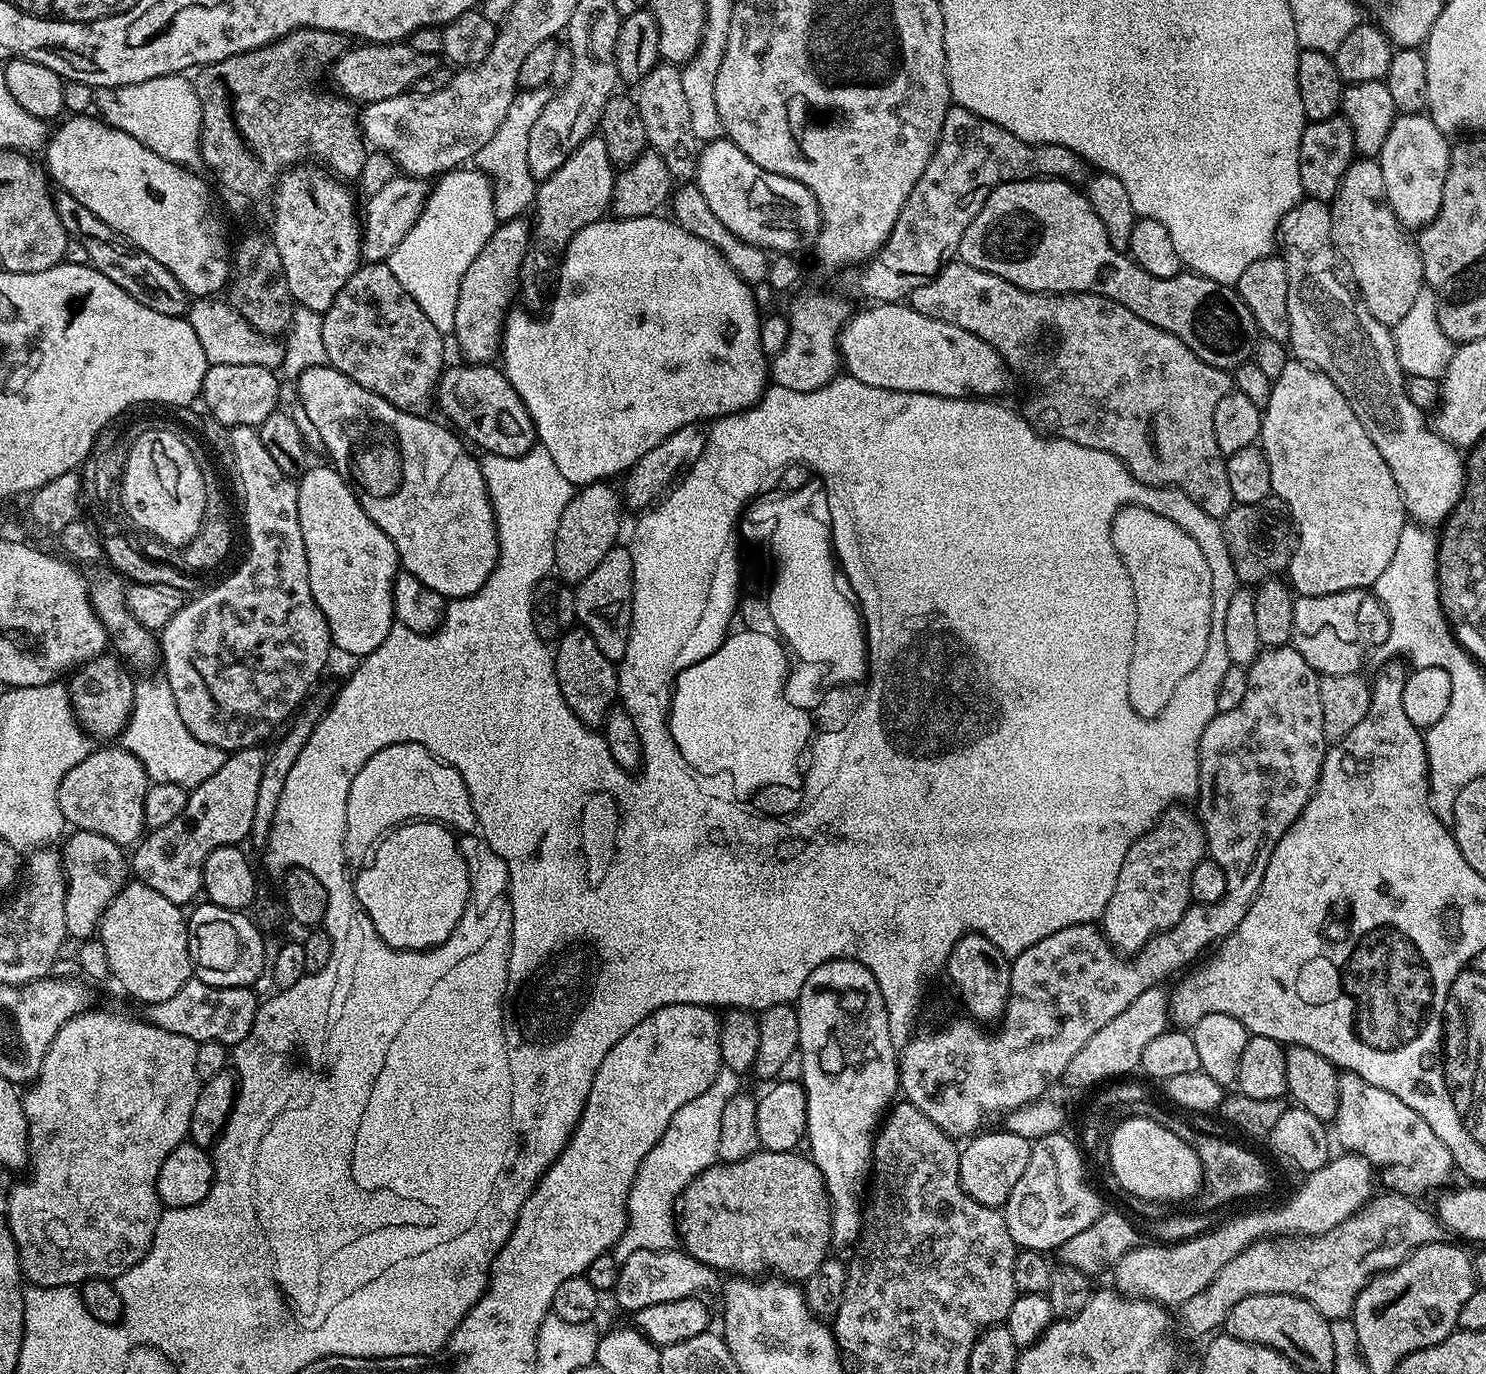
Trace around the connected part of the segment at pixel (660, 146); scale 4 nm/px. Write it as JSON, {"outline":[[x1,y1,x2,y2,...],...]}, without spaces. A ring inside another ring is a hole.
{"outline":[[667,62,657,63,650,74,639,81,640,93,635,93,636,111,646,126,648,148,659,154,680,182,692,182,696,178,698,141,691,129,689,103,682,90,681,69]]}

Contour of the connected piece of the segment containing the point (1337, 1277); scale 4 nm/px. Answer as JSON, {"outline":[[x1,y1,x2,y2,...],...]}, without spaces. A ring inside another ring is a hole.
{"outline":[[1387,1194,1379,1198,1373,1198,1356,1212,1346,1222,1342,1222,1334,1230,1330,1230,1321,1236,1293,1235,1287,1238,1269,1238,1260,1240,1257,1244,1251,1244,1238,1258,1232,1258,1194,1298,1190,1298,1185,1304,1179,1305,1180,1320,1178,1316,1178,1328,1188,1336,1204,1336,1215,1333,1223,1325,1224,1319,1247,1296,1258,1294,1290,1294,1294,1298,1302,1298,1310,1302,1329,1322,1335,1320,1347,1320,1351,1317,1352,1308,1361,1290,1367,1284,1379,1276,1382,1272,1391,1272,1398,1267,1414,1250,1418,1250,1427,1244,1439,1244,1445,1239,1446,1228,1431,1211,1428,1212,1413,1197,1399,1194]]}

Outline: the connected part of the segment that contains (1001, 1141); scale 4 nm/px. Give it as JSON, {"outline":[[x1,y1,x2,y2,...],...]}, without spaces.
{"outline":[[984,1130,973,1135,965,1144,968,1145,963,1145,960,1153,960,1184,970,1198,991,1208,1000,1208,1010,1198,1010,1190,1018,1186,1018,1178,1022,1178,1026,1162,1030,1162,1033,1141,1007,1130]]}

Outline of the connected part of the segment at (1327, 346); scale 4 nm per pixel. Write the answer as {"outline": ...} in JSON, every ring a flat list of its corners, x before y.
{"outline":[[1301,199,1280,219,1278,244,1288,275,1286,310,1290,314,1290,334,1287,343,1291,355,1311,368,1324,372,1326,378,1330,378,1330,382,1342,390,1346,402,1350,402,1354,414,1358,414,1358,422,1362,422,1366,434,1370,434,1370,442,1374,442,1374,446,1378,446,1378,454,1386,458,1386,466,1390,466,1390,474,1400,491,1405,513,1420,524,1443,525,1464,493,1465,457,1461,449,1443,440,1435,427,1430,426,1429,421,1428,424,1424,421,1425,409,1416,406,1408,397,1406,374,1398,360,1393,329,1370,314,1354,291,1349,273,1342,267,1340,253,1332,241,1331,207,1322,200]]}

